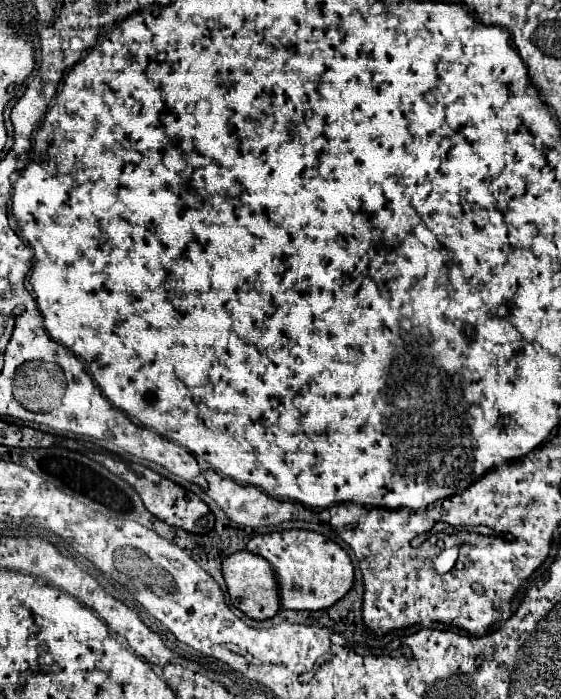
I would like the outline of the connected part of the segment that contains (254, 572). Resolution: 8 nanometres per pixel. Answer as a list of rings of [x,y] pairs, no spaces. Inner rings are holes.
[[[237,551],[223,559],[223,577],[231,595],[231,603],[241,609],[249,619],[263,621],[271,619],[279,611],[279,595],[277,595],[277,581],[273,575],[271,565],[261,559],[259,555],[253,555],[251,551]]]

